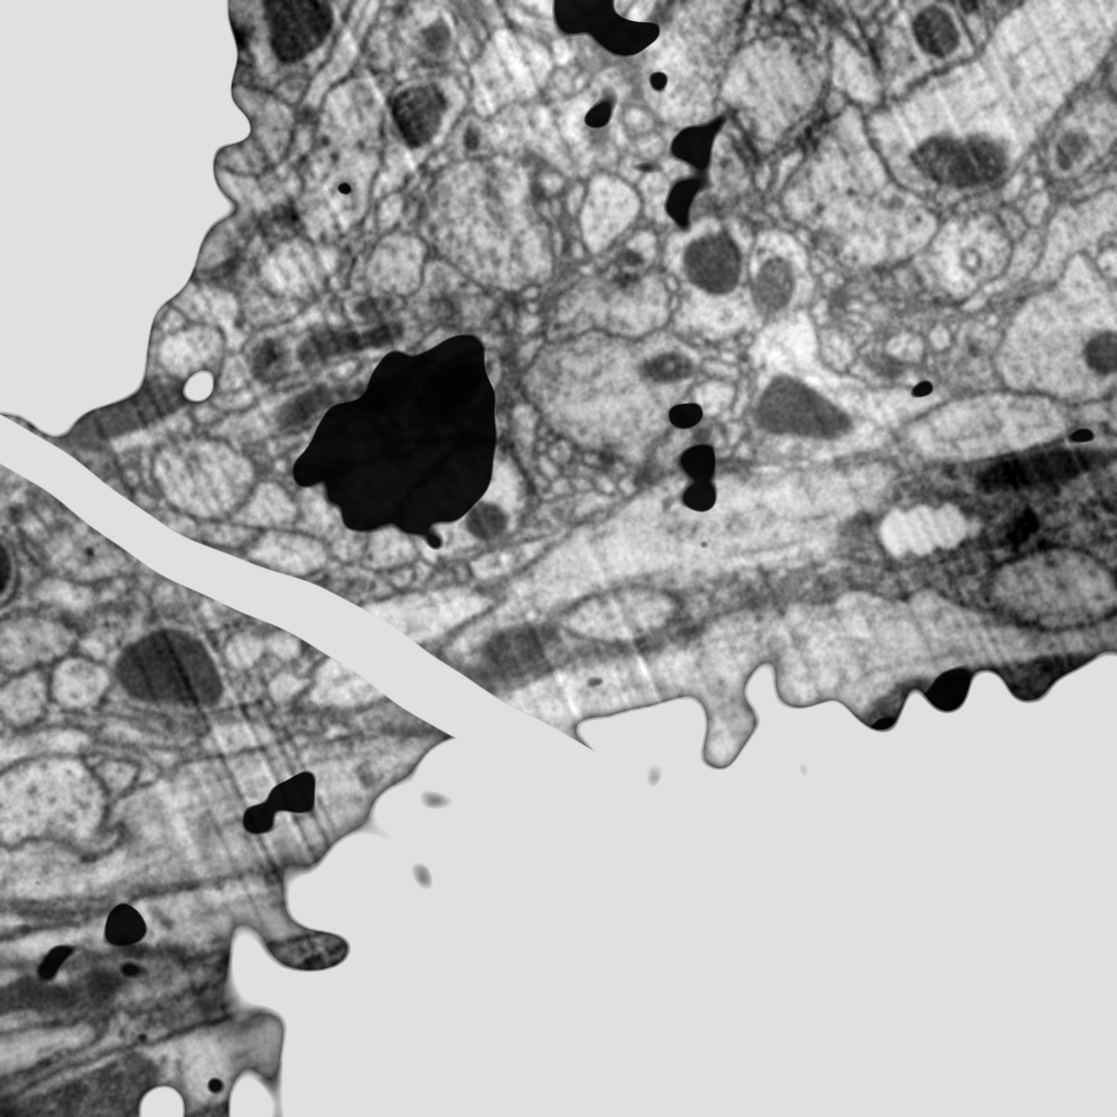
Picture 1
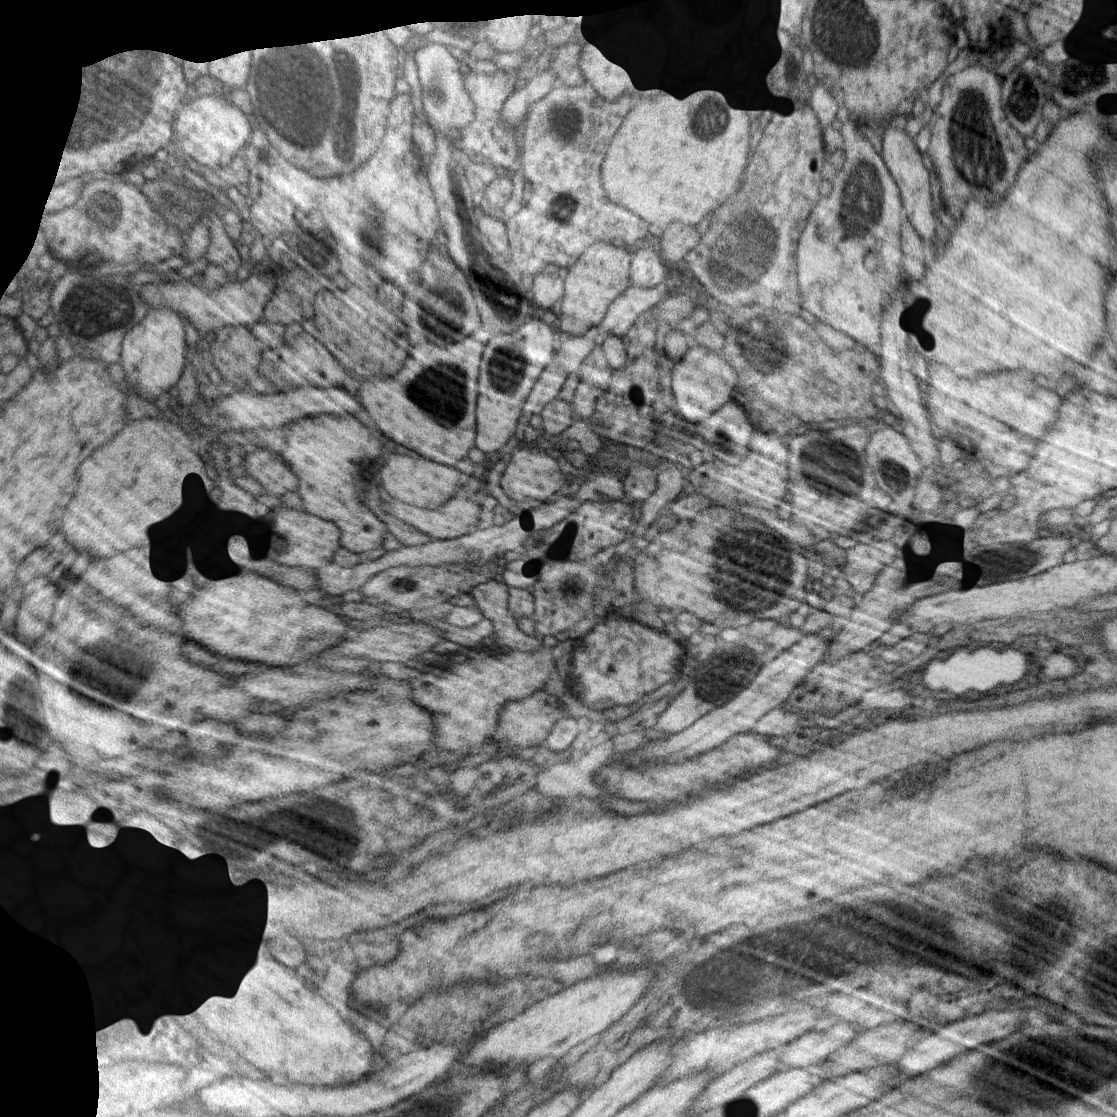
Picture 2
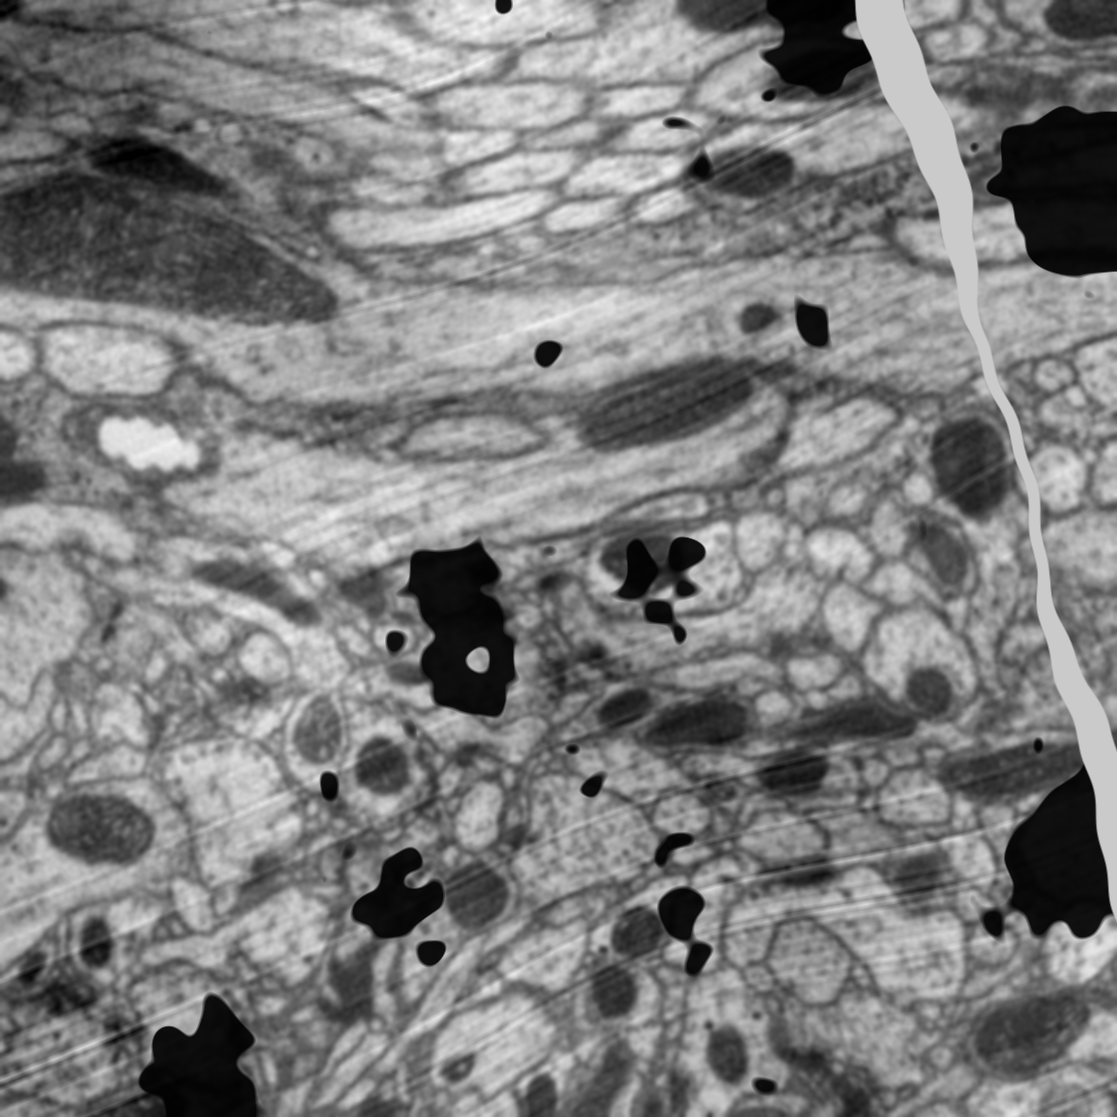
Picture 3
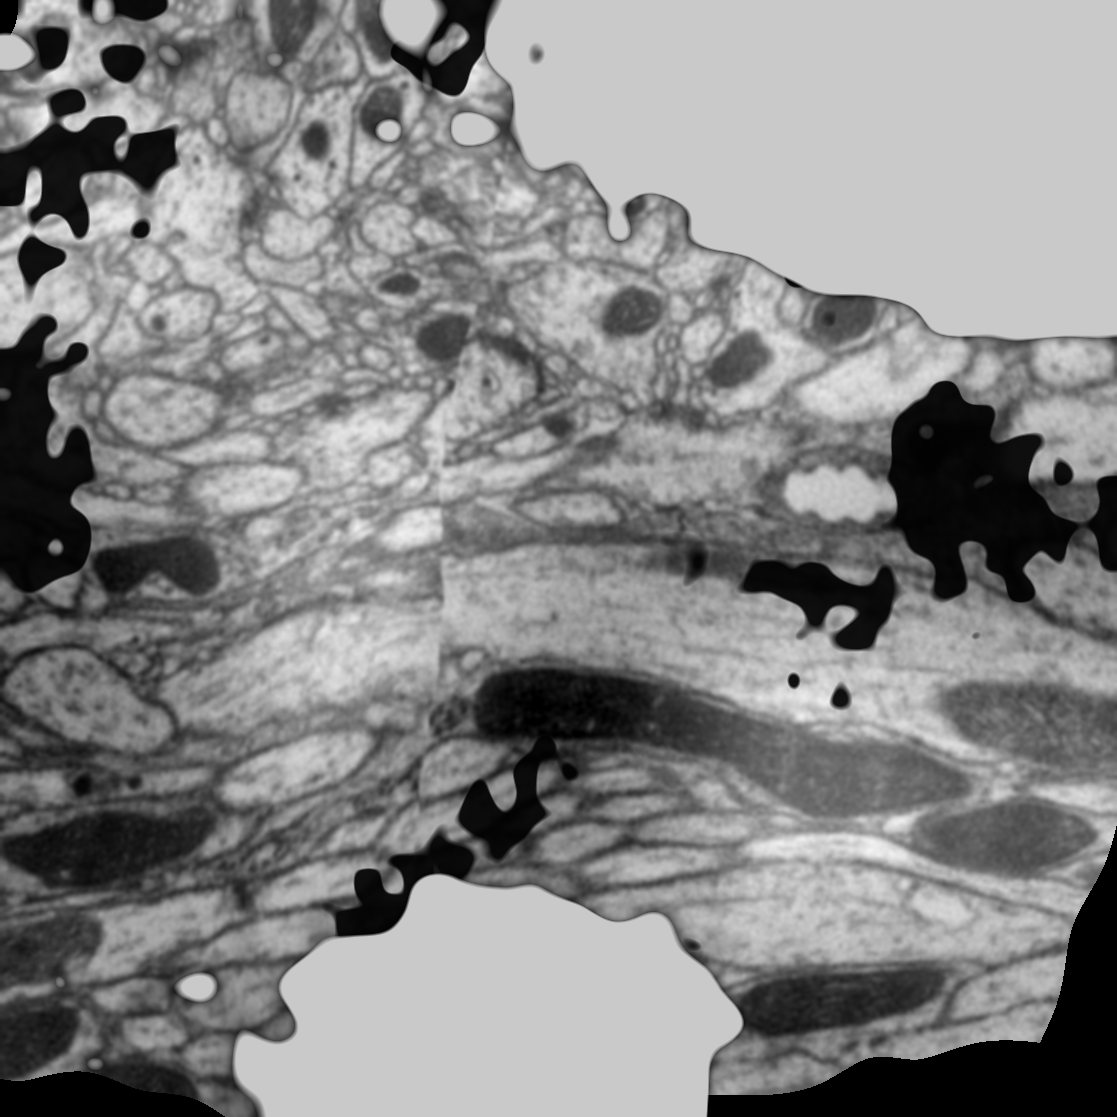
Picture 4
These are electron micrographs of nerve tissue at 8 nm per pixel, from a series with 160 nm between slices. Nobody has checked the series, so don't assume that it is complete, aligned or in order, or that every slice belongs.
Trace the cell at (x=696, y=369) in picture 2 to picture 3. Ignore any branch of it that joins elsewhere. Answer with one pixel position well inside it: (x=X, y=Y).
(x=476, y=825)

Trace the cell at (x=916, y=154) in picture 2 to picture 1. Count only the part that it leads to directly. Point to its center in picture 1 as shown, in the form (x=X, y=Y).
(x=853, y=73)

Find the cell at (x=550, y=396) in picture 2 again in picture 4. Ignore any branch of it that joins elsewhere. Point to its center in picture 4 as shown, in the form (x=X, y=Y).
(x=385, y=173)

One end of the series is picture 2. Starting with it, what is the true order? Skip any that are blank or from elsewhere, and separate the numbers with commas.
2, 4, 1, 3

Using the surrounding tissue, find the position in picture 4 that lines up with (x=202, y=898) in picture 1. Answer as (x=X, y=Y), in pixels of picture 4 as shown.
(x=188, y=774)

